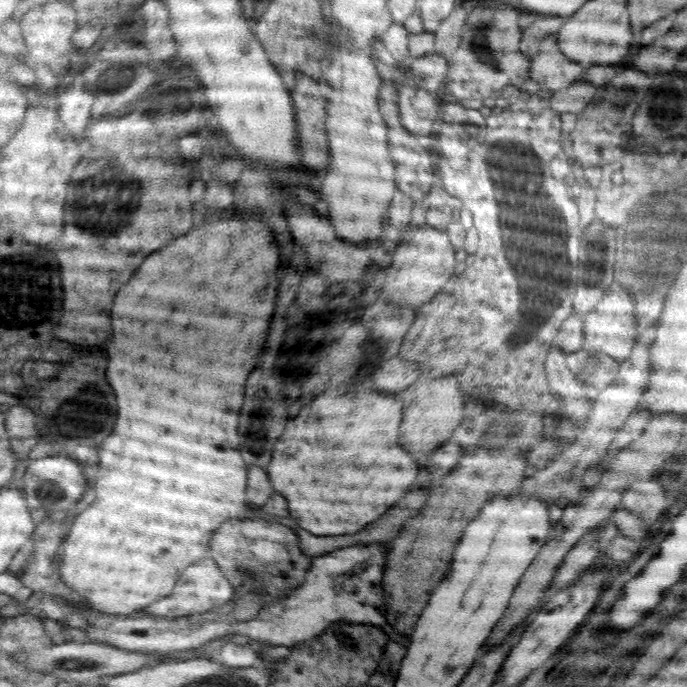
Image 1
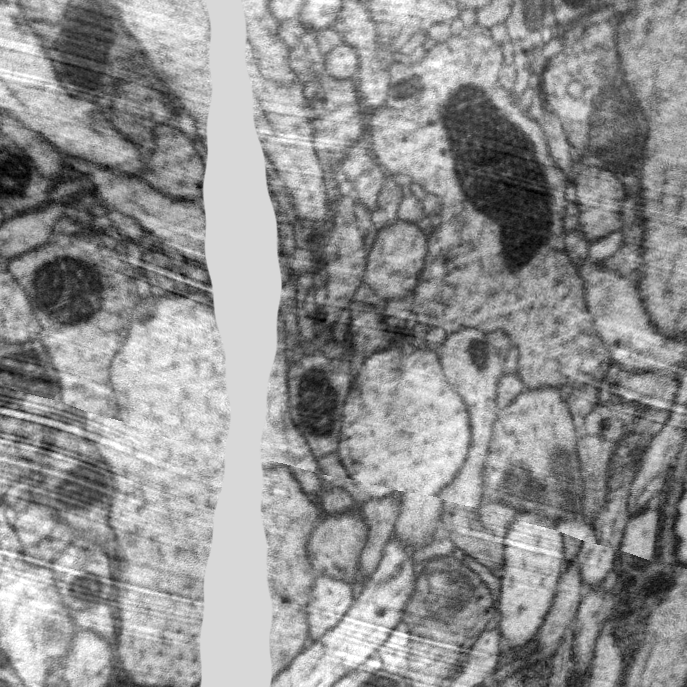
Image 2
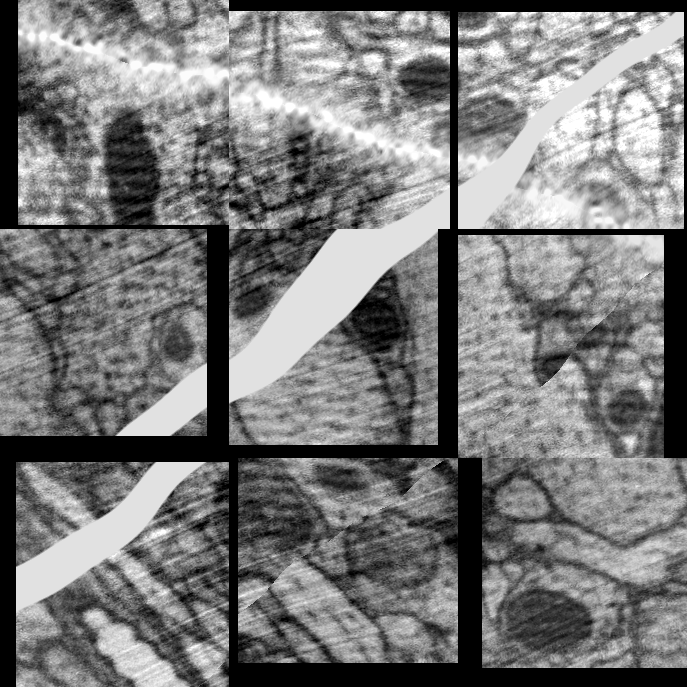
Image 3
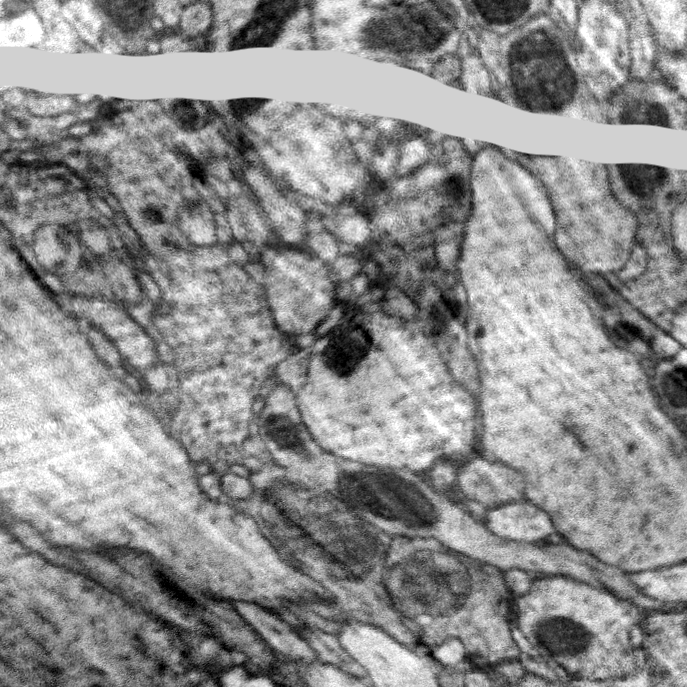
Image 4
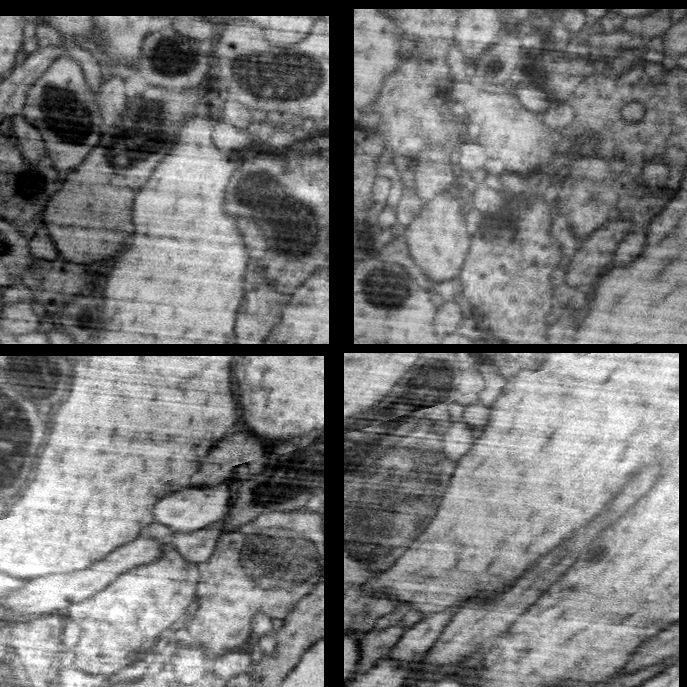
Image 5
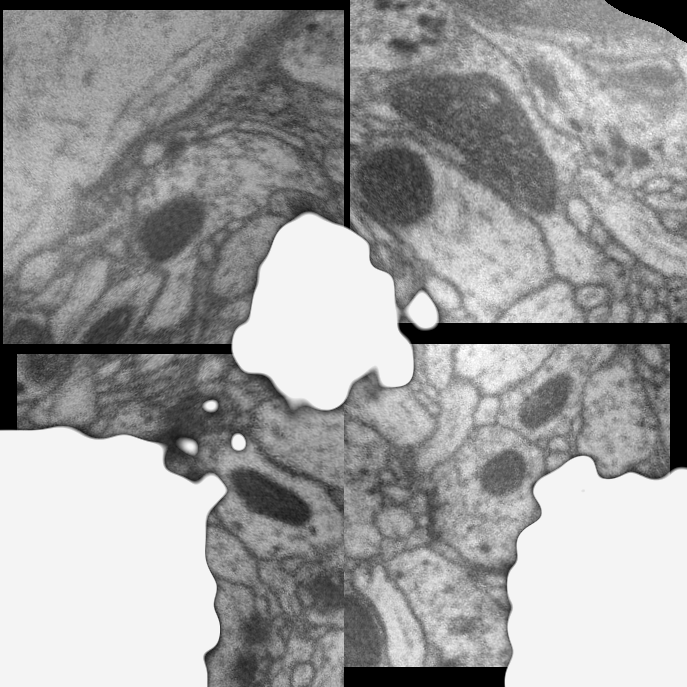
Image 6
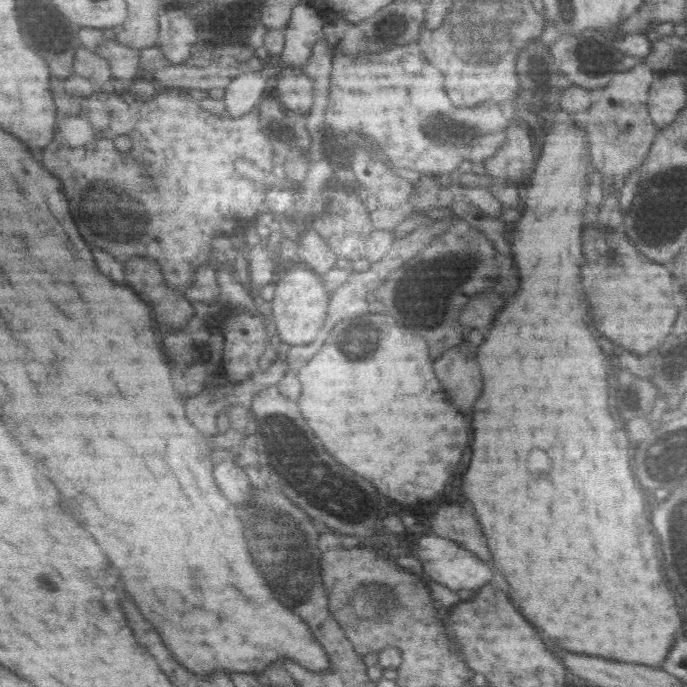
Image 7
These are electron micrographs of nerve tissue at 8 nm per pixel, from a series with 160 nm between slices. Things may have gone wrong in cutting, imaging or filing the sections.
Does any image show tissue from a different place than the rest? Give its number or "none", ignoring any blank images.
6

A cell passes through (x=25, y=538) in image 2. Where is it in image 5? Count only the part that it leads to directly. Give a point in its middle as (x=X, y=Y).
(x=19, y=317)

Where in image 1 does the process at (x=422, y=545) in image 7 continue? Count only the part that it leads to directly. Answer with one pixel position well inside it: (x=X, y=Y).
(x=207, y=587)

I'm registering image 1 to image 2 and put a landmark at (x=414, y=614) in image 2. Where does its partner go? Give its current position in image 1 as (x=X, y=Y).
(x=301, y=638)

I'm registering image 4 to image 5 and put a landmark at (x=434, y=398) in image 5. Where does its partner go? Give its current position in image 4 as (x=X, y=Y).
(x=292, y=451)

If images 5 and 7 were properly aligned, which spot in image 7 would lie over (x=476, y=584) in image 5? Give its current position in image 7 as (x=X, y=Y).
(x=181, y=616)

